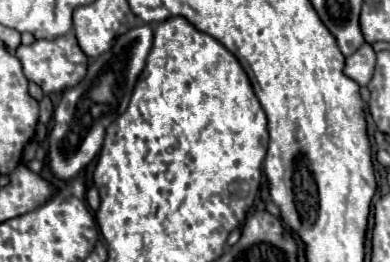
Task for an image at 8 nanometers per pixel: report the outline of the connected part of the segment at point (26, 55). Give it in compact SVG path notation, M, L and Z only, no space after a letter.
M66 33L66 35L56 37L52 41L38 39L32 45L20 45L16 49L16 57L22 63L28 81L36 83L44 91L44 95L60 95L62 91L76 87L86 77L88 57L78 47L74 33Z

